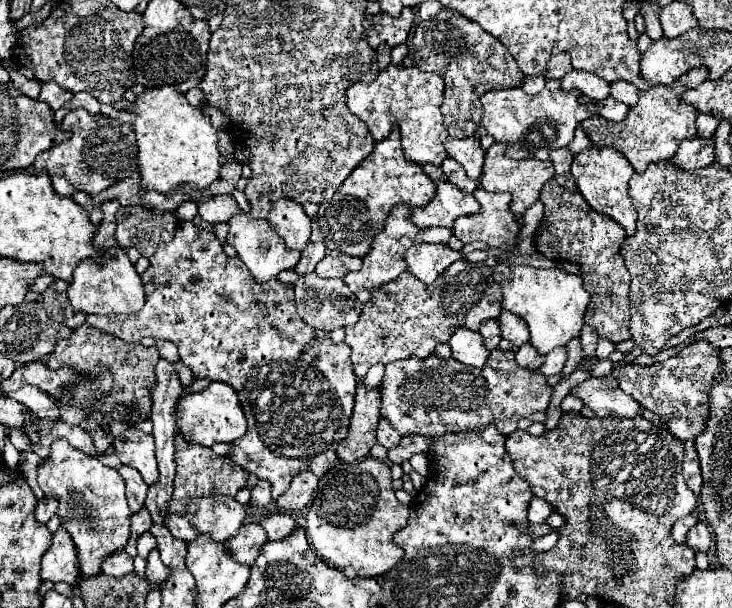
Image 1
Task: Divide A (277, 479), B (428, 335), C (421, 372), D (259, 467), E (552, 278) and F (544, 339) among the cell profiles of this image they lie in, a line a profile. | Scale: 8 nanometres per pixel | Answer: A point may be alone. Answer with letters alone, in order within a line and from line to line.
A D
B
C
E F

